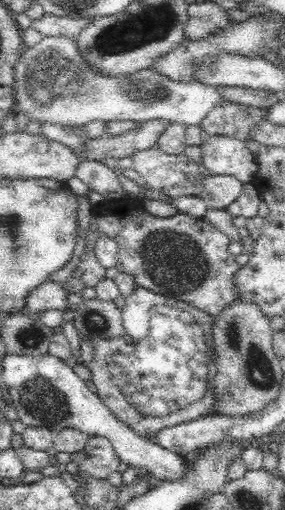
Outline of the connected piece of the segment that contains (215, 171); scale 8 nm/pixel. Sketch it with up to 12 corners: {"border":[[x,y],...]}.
{"border":[[204,136],[202,166],[210,175],[251,183],[257,169],[246,141]]}

